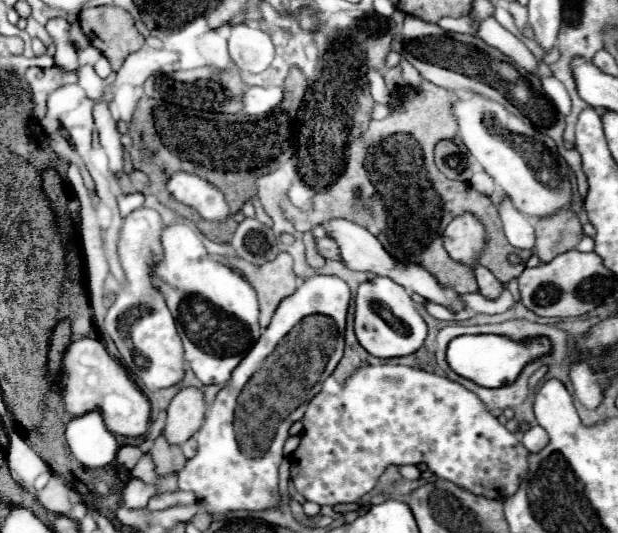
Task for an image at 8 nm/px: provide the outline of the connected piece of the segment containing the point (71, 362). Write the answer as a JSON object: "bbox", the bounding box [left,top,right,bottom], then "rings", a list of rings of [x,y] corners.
{"bbox":[61,338,149,436],"rings":[[[81,338],[69,344],[69,348],[65,350],[65,358],[63,358],[63,380],[61,380],[61,396],[65,402],[65,408],[71,416],[83,416],[87,412],[101,412],[103,422],[107,426],[109,432],[113,434],[123,434],[123,436],[143,436],[147,432],[147,424],[149,424],[149,400],[147,396],[139,390],[139,386],[129,378],[125,366],[111,358],[103,346],[101,340],[95,338]]]}

